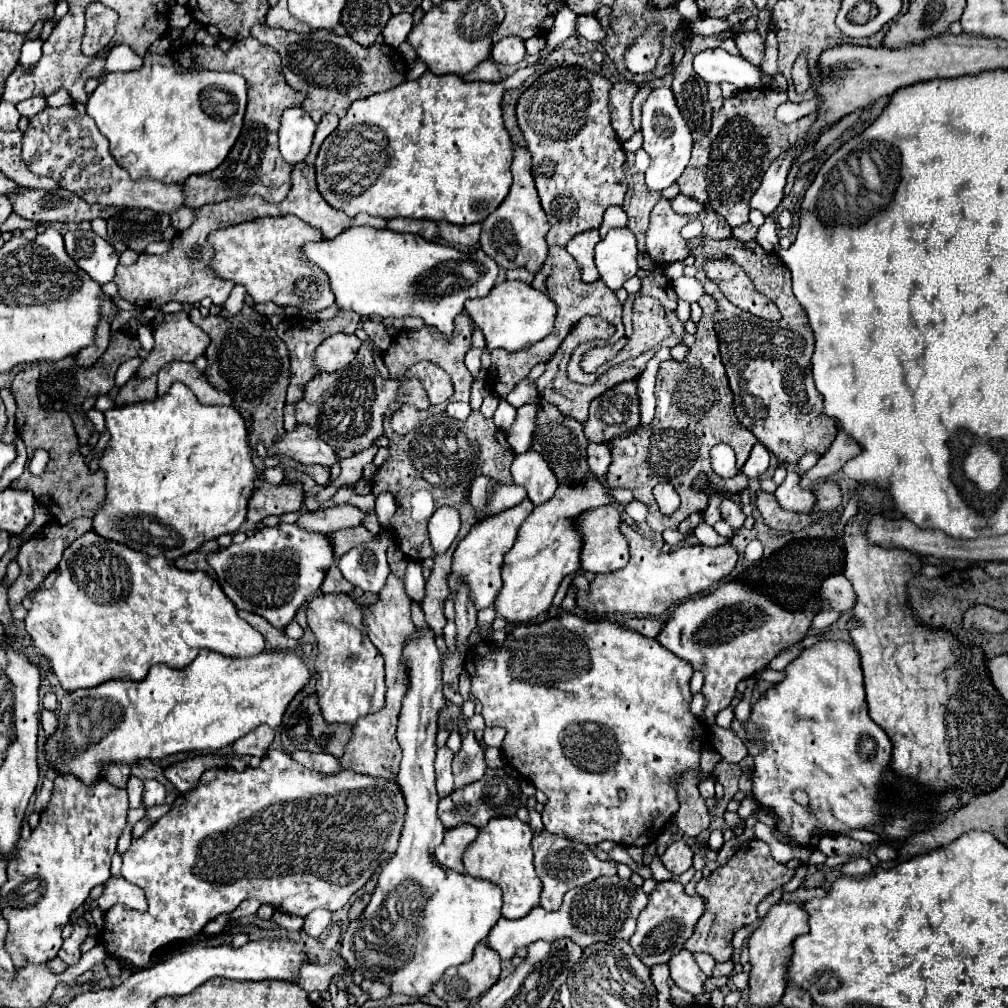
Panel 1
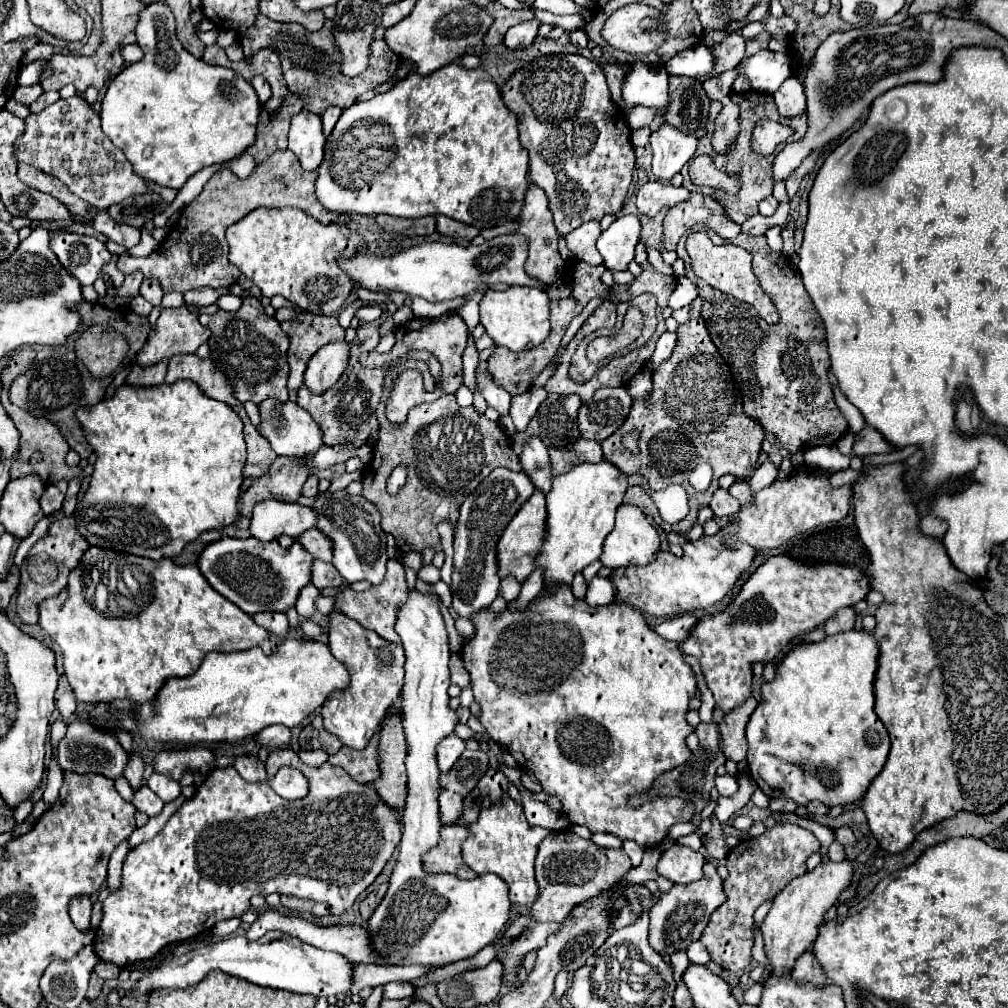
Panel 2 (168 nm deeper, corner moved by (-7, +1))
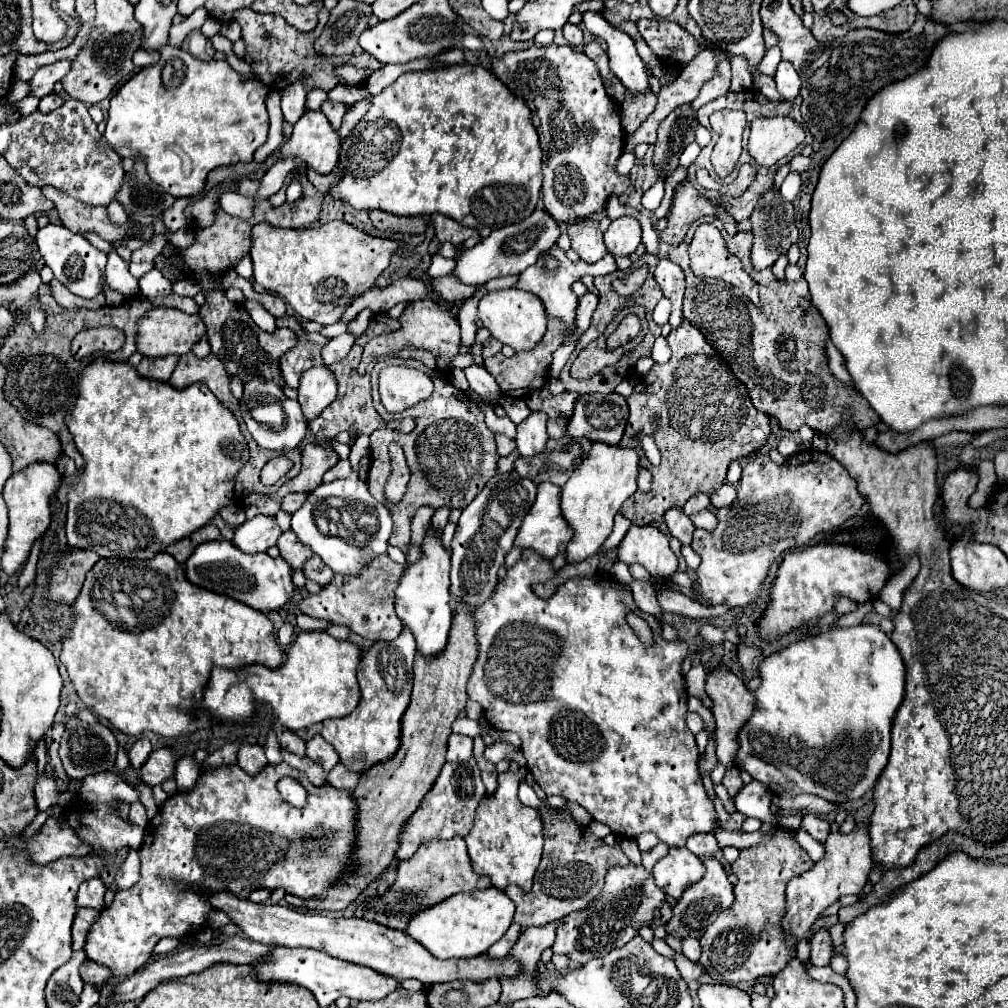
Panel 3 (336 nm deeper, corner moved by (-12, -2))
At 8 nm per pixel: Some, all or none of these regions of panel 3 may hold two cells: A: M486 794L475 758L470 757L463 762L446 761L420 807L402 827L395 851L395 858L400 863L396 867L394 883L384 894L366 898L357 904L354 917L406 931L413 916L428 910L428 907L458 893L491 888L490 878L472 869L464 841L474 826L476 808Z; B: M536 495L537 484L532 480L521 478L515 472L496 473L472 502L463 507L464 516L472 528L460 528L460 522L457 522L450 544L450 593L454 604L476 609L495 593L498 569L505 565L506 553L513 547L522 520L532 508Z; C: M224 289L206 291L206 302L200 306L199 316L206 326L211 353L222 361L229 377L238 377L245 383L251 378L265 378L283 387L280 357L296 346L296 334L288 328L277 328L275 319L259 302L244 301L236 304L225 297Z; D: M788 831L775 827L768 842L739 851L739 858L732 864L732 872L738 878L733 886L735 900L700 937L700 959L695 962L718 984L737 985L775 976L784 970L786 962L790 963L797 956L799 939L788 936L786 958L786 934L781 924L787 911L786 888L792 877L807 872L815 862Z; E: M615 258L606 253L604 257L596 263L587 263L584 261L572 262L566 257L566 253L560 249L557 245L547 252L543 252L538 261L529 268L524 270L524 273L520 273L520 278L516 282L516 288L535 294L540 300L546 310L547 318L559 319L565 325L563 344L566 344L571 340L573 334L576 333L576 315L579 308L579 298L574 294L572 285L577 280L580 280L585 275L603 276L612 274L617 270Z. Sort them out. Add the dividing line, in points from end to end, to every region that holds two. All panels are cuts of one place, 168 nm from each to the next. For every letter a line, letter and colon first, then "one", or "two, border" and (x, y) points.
A: two, border (463, 837), (455, 835), (450, 839), (426, 841), (410, 857), (400, 861)
B: one
C: two, border (243, 305), (249, 317), (262, 329), (268, 333), (277, 329)
D: one
E: one

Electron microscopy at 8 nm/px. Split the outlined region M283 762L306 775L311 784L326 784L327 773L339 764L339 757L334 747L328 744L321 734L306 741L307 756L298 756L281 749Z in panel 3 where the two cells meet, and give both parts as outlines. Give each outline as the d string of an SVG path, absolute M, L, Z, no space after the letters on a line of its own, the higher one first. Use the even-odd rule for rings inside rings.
M321 734L306 741L306 754L310 760L319 764L325 773L330 772L336 764L339 764L339 757L334 747L328 744Z
M281 749L283 762L288 764L291 768L295 768L306 775L311 784L315 786L322 786L326 784L327 773L320 767L319 764L310 760L307 756L298 756Z

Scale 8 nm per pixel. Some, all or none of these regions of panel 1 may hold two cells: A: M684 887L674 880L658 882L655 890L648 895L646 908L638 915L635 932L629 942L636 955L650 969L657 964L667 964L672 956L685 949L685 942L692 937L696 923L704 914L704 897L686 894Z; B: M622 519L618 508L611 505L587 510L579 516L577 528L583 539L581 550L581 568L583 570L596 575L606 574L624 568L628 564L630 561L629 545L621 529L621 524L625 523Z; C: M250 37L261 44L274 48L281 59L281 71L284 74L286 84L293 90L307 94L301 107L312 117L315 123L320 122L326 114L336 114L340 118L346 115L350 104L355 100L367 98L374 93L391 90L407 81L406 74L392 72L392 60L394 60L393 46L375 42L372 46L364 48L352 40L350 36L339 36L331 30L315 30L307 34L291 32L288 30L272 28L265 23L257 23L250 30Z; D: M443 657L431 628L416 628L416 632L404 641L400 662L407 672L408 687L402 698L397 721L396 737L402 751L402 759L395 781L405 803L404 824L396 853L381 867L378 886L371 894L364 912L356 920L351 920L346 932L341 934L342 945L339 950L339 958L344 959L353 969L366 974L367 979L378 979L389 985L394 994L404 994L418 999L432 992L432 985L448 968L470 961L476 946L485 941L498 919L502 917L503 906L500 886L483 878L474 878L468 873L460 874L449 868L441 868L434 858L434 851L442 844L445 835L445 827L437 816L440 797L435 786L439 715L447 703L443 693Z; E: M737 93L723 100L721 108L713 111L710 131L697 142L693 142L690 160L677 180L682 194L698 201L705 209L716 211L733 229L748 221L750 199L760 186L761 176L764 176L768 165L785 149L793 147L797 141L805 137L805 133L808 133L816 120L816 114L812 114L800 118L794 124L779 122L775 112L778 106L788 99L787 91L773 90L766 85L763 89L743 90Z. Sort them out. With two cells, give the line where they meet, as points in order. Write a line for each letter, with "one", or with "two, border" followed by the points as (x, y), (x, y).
A: one
B: one
C: one
D: one
E: one

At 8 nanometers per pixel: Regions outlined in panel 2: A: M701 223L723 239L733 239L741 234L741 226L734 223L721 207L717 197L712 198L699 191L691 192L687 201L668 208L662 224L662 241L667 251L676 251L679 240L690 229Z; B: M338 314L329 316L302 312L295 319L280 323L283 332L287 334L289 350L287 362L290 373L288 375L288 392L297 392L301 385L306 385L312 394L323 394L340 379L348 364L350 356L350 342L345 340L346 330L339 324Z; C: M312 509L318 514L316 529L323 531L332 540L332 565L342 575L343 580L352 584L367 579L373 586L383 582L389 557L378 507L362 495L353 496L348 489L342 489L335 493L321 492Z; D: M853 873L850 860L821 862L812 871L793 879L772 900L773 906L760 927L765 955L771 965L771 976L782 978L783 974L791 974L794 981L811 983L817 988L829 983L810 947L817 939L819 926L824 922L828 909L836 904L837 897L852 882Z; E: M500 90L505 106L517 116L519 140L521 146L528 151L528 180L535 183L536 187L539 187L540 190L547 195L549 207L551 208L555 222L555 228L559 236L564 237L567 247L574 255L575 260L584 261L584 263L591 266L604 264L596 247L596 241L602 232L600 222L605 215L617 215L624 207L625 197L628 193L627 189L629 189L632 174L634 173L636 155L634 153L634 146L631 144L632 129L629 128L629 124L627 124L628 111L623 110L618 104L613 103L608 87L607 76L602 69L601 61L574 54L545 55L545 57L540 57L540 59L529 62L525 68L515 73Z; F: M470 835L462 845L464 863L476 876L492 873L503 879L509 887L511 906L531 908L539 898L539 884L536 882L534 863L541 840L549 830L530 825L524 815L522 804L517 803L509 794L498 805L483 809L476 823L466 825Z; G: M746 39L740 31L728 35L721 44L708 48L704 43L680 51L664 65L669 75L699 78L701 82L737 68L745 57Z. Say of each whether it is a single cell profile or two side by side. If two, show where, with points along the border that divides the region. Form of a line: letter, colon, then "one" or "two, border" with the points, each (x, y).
A: one
B: two, border (344, 340), (326, 342), (310, 357), (304, 370), (304, 384)
C: one
D: two, border (809, 947), (795, 961), (792, 971), (789, 973)
E: two, border (600, 221), (594, 219), (587, 220), (572, 229), (564, 237)
F: one
G: two, border (710, 48), (709, 50), (714, 58), (714, 67), (709, 73), (697, 77)

